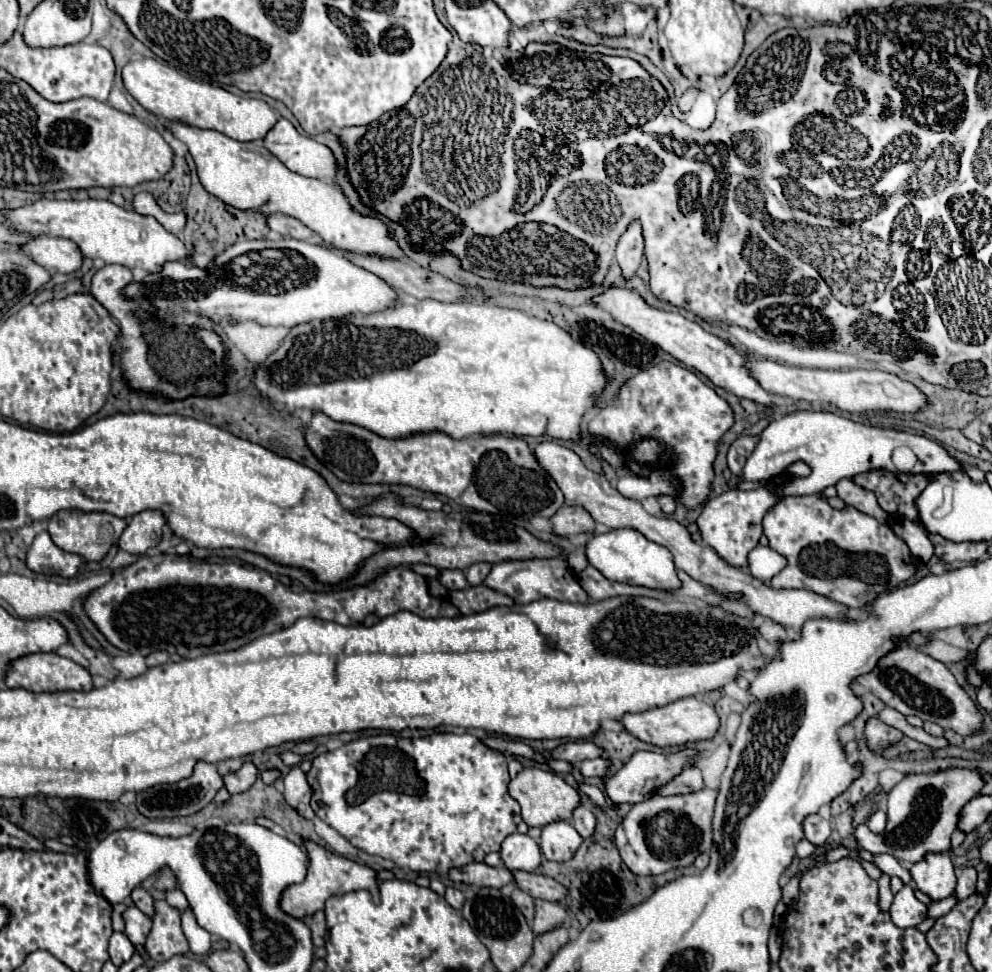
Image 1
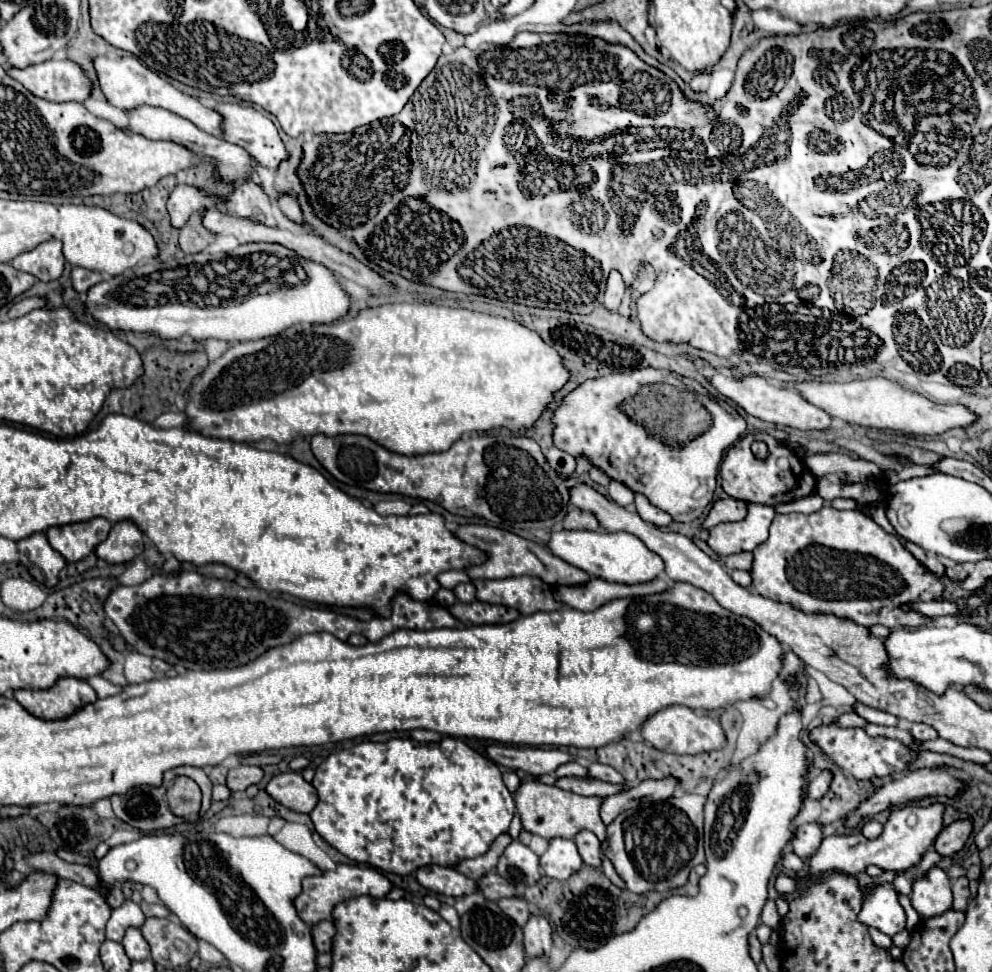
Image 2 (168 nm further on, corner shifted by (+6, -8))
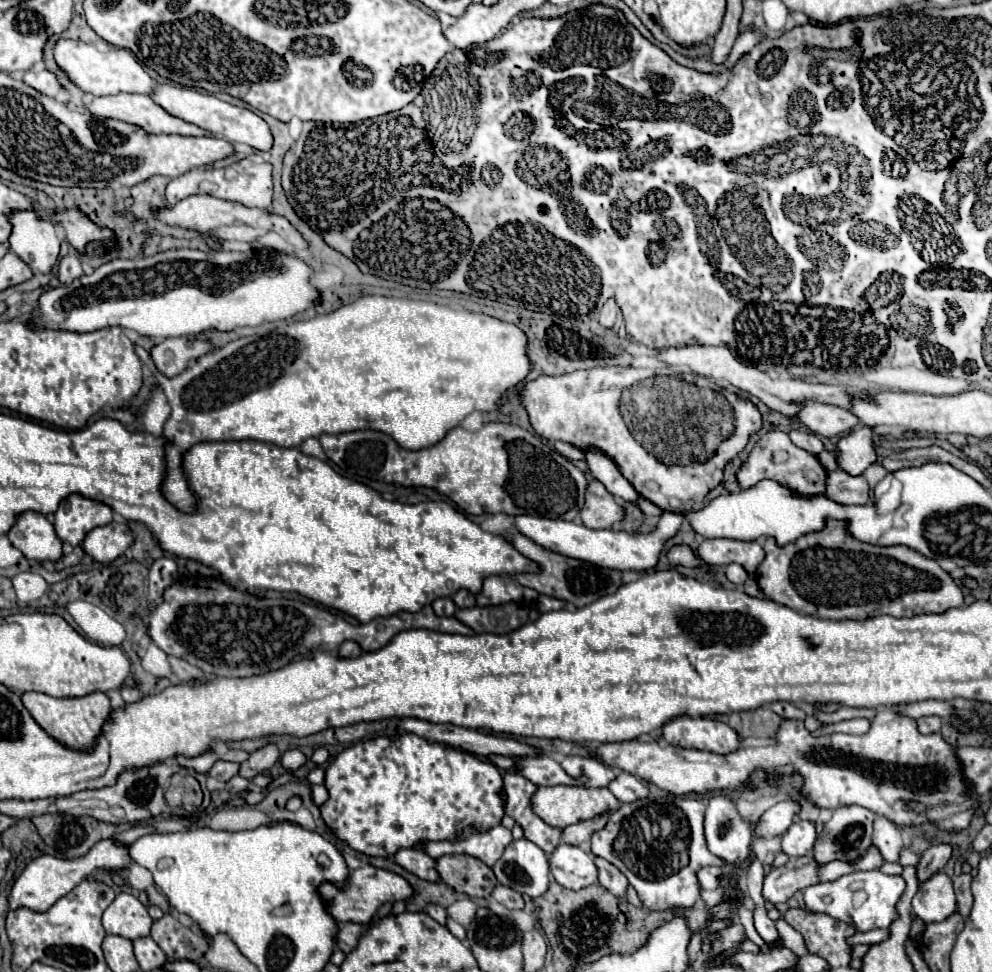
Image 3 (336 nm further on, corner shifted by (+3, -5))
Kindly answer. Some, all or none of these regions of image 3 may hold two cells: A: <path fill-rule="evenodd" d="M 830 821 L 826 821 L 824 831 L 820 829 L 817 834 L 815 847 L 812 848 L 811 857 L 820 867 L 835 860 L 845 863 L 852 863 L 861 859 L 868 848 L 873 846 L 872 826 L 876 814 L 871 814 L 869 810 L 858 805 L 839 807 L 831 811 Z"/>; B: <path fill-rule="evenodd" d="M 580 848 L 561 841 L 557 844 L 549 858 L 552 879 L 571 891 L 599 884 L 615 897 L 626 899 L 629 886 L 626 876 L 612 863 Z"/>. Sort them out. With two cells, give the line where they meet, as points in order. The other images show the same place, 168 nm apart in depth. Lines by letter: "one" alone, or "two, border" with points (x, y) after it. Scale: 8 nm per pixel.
A: one
B: two, border (593, 856), (597, 870), (599, 883)

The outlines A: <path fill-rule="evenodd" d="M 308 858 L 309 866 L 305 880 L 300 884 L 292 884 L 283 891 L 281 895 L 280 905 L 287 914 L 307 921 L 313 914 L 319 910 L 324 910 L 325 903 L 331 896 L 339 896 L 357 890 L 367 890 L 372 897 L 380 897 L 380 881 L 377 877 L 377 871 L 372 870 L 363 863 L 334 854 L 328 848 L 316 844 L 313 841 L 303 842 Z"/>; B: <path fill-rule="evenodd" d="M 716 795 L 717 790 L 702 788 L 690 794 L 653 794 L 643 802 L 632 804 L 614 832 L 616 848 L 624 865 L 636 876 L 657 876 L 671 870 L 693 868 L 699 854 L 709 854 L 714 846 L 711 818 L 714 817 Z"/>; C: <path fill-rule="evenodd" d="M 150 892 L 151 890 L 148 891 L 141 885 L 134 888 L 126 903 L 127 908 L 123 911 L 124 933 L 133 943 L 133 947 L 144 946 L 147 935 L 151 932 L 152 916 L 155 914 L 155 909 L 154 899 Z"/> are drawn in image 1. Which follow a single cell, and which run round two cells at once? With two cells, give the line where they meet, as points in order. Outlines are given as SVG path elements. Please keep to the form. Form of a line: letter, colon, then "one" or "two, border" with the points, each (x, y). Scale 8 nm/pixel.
A: one
B: one
C: two, border (129, 901), (132, 901), (151, 917)

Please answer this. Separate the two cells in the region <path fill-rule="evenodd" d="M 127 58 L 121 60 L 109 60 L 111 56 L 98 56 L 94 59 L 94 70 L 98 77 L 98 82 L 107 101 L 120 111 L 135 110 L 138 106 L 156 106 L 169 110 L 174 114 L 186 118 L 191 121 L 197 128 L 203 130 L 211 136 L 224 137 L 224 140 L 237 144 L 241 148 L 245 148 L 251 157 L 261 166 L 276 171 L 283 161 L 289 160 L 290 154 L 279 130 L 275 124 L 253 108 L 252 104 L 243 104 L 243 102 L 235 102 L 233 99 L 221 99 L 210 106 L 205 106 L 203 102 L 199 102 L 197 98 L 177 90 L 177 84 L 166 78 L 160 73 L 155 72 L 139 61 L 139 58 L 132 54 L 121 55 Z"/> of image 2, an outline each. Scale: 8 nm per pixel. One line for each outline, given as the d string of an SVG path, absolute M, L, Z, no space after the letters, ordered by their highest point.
M132 54L121 55L127 58L121 60L109 60L111 56L98 56L94 59L94 70L98 77L98 82L107 101L120 111L135 110L138 106L156 106L169 110L174 114L191 121L197 128L203 130L211 136L223 137L224 120L221 114L217 113L213 104L205 106L197 98L177 90L177 84L160 73L155 72L139 61L139 58Z
M221 99L217 102L221 102L221 104L215 103L213 106L224 120L224 140L245 148L255 161L273 172L279 169L283 161L289 160L290 154L287 153L287 148L285 143L283 143L281 135L279 135L279 130L277 130L275 124L266 115L254 109L252 104L235 102L233 99Z

